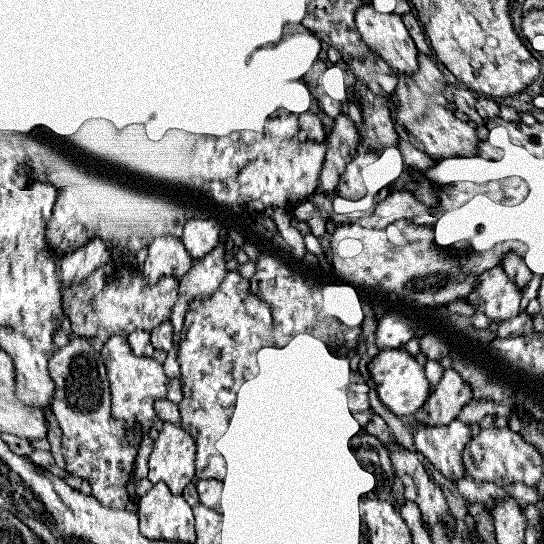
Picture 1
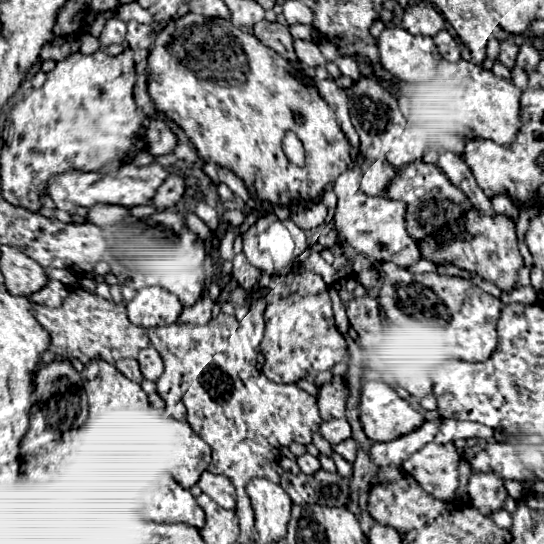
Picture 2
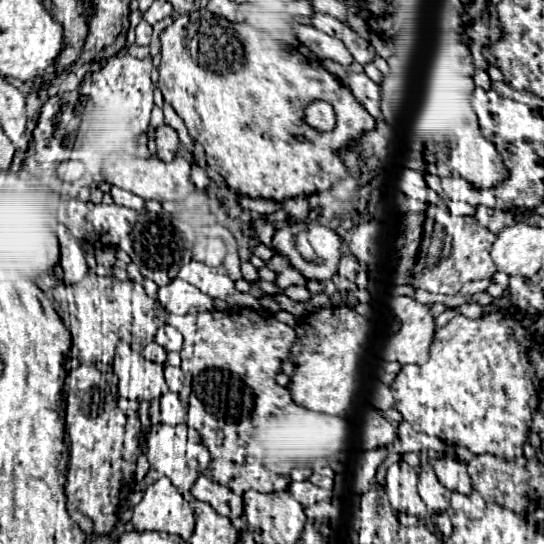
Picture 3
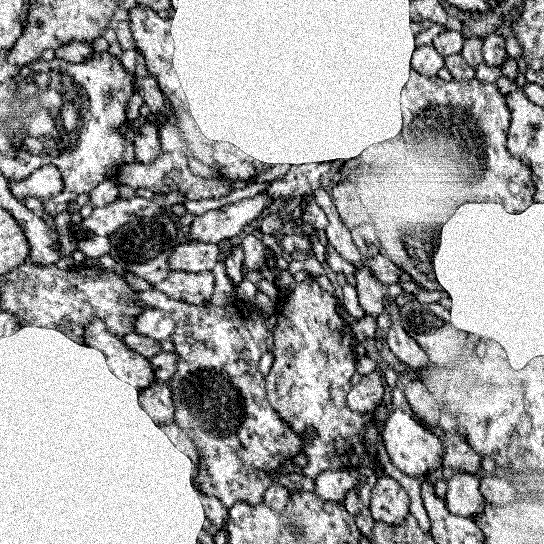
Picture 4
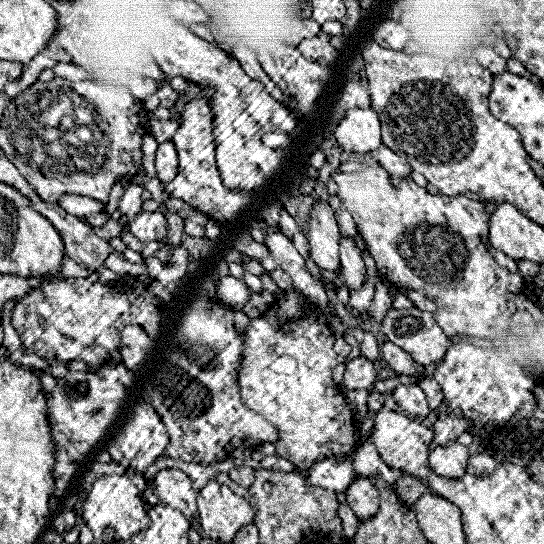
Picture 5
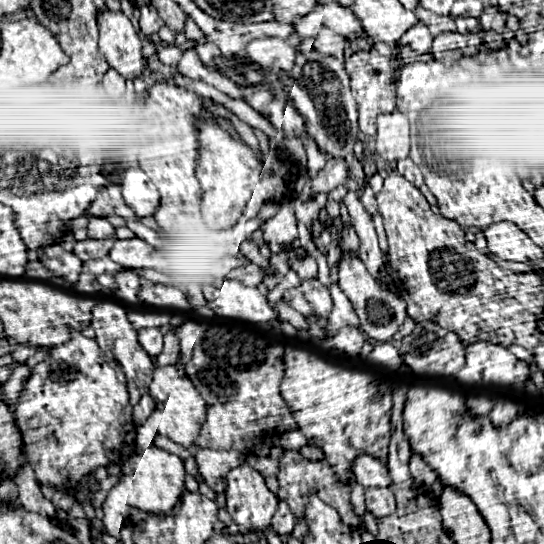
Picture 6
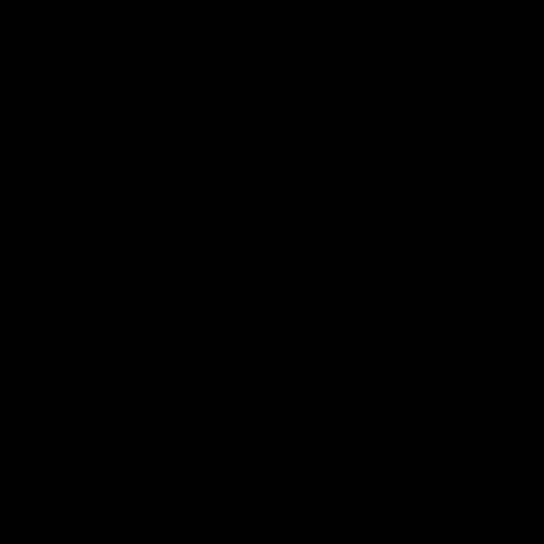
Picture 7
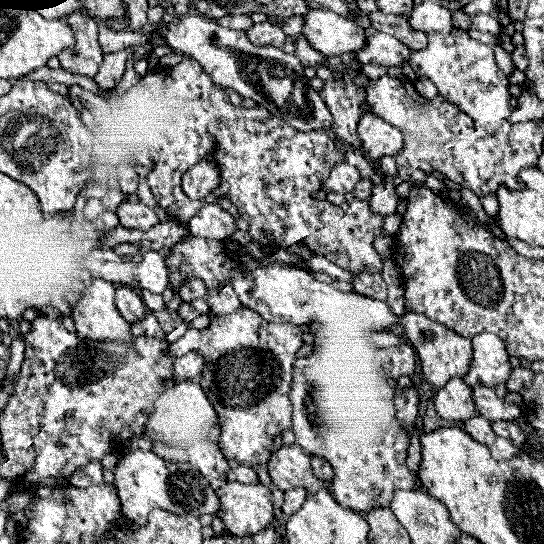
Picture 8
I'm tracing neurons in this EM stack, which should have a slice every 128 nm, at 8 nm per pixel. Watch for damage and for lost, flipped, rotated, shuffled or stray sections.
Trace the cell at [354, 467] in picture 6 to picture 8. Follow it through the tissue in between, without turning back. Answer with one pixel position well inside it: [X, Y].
[431, 532]

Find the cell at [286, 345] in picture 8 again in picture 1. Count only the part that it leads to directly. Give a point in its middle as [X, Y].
[222, 342]

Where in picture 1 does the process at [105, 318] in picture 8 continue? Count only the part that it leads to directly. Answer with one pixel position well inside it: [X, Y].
[135, 385]

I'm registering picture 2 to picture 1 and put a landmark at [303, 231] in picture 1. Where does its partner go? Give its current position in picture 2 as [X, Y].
[302, 227]

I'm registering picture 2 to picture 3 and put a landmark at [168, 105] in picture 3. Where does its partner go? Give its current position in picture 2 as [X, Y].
[150, 108]

